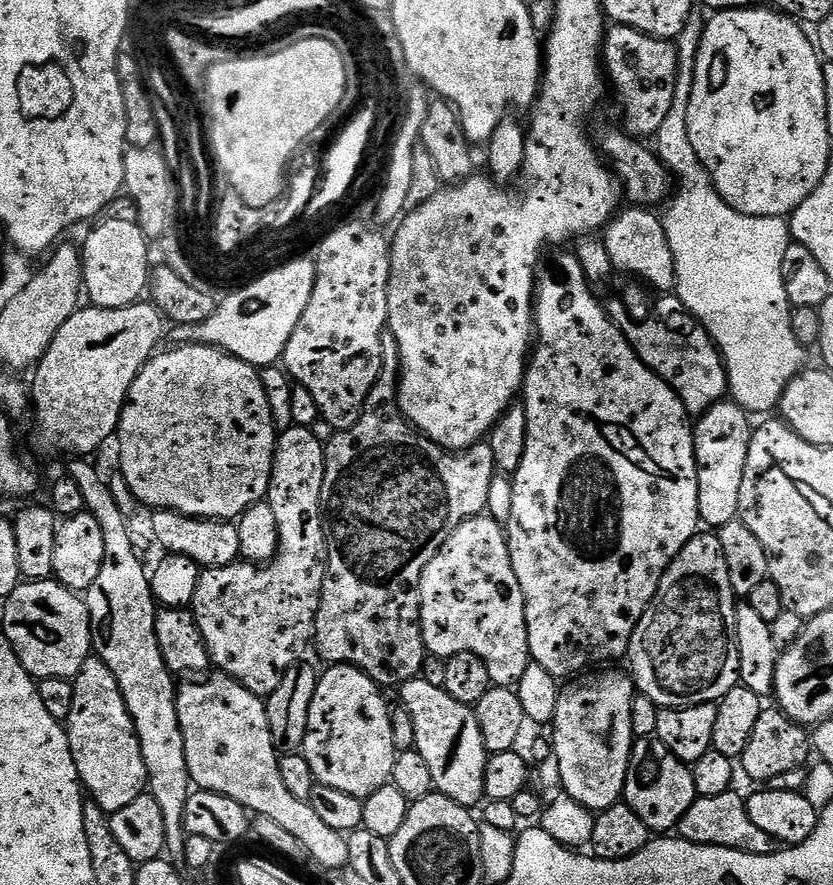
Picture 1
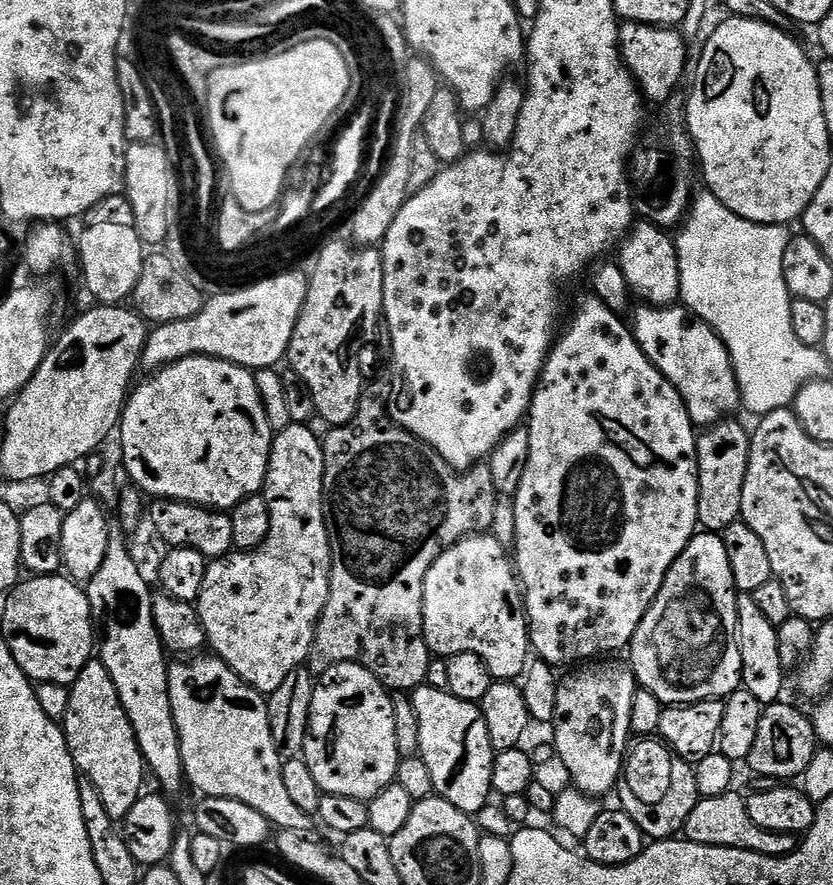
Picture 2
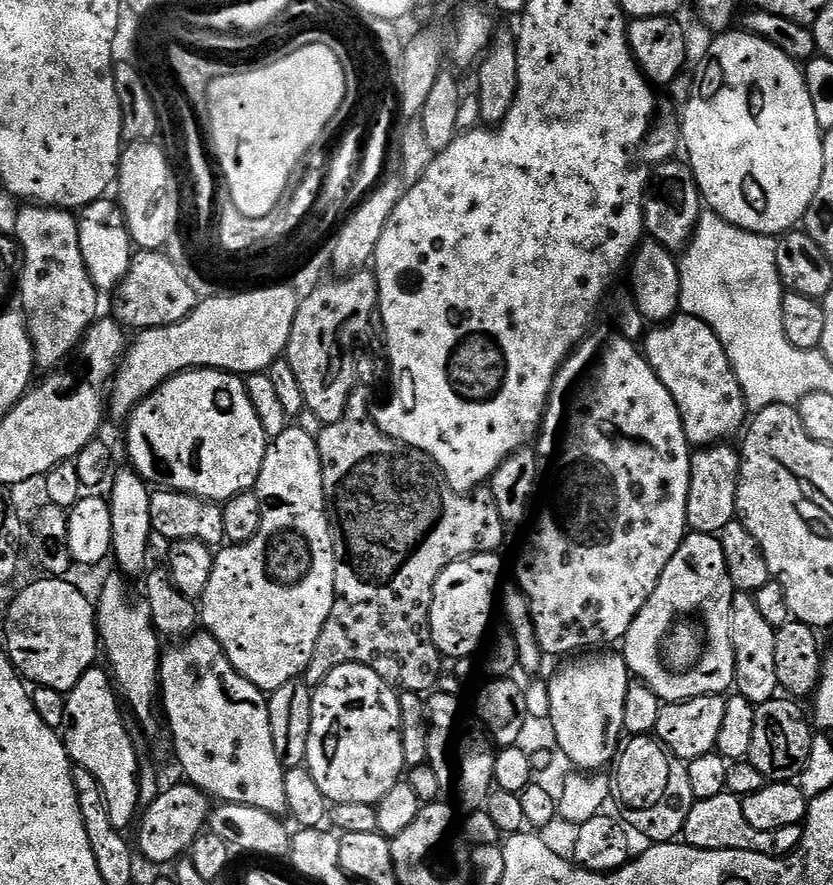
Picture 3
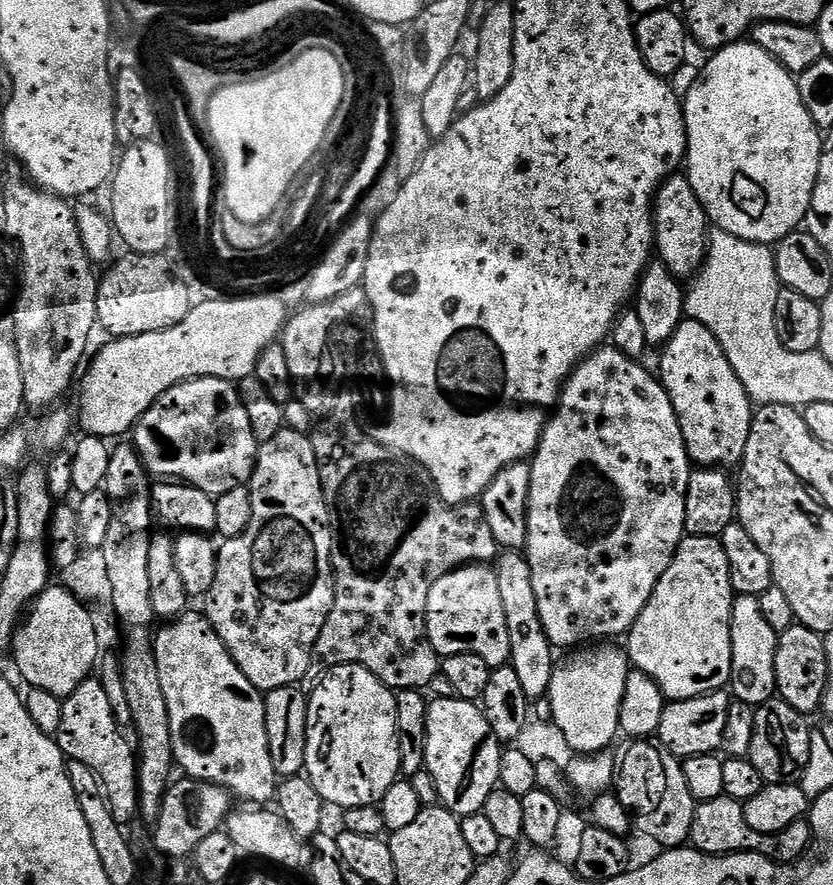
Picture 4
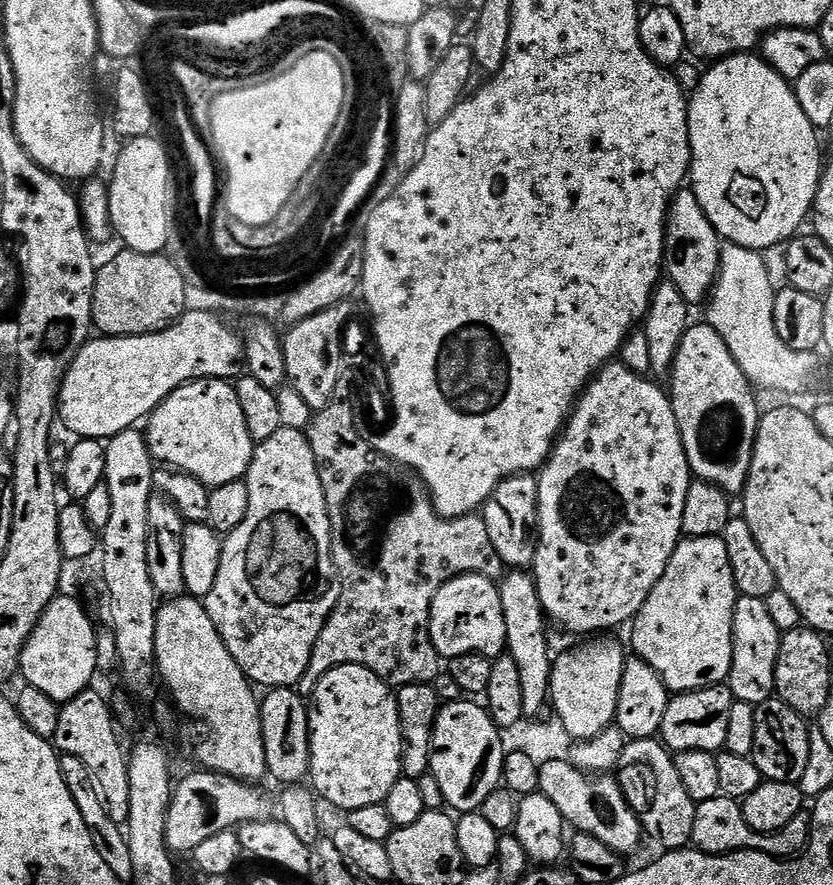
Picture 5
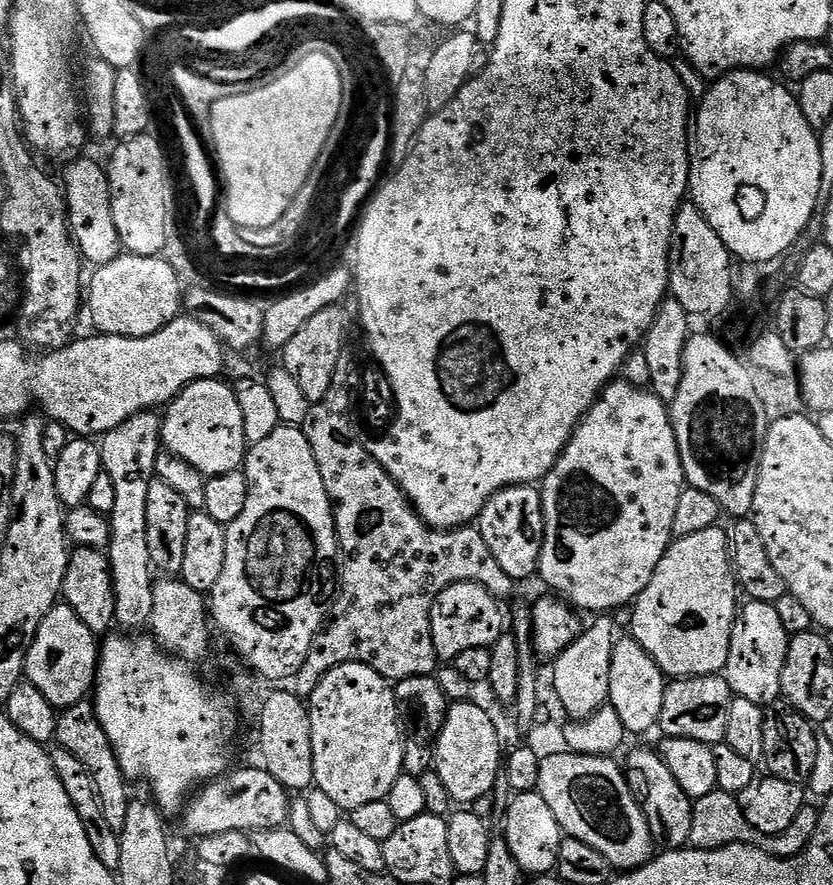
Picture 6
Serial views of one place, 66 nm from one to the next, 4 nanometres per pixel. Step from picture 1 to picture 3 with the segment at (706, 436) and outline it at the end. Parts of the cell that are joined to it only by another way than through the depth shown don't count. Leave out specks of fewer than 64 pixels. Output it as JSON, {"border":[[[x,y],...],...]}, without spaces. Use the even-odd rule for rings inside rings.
{"border":[[[721,442],[711,446],[701,447],[699,450],[693,451],[692,454],[692,473],[690,474],[690,498],[688,499],[688,526],[691,531],[701,532],[707,536],[715,536],[723,532],[726,526],[730,526],[732,520],[737,519],[736,503],[738,502],[738,486],[740,485],[740,454],[734,447],[731,448],[731,443]]]}

